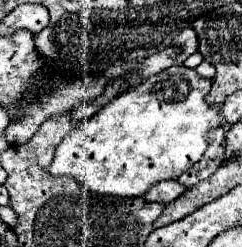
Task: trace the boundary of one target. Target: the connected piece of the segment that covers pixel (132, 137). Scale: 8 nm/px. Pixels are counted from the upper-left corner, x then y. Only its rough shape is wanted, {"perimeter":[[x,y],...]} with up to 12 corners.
{"perimeter":[[173,66],[113,98],[49,172],[143,196],[221,126],[211,80]]}

